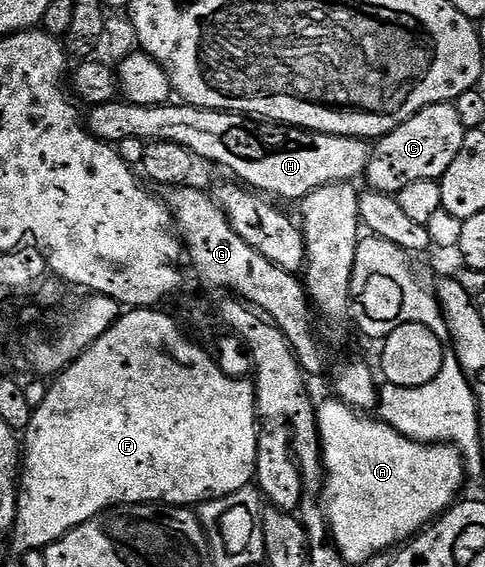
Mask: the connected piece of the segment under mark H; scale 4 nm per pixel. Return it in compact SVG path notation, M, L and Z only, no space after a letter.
M127 101L98 105L87 112L86 126L96 139L113 145L126 141L126 137L138 137L153 143L177 143L191 151L197 160L209 159L210 162L217 163L218 166L233 171L241 184L277 200L299 201L322 185L359 180L359 175L361 178L367 172L372 156L372 147L363 139L301 131L299 127L257 121L230 111L208 111L205 107L187 105L172 106L147 107Z

